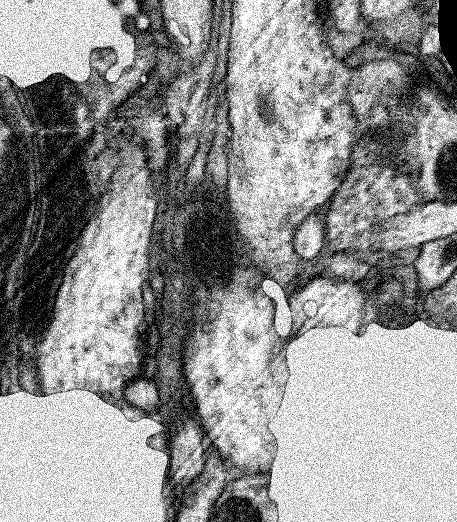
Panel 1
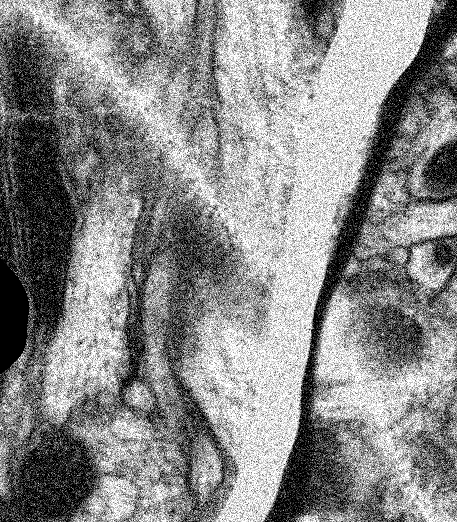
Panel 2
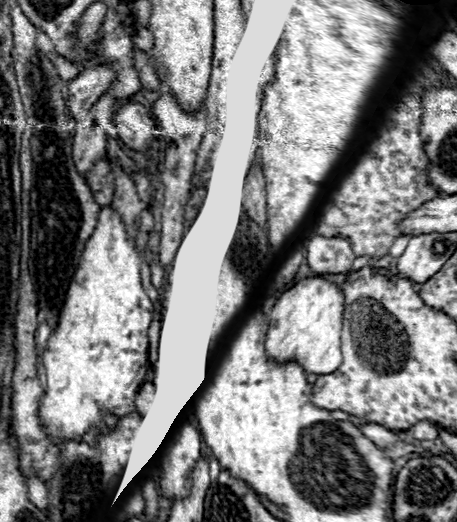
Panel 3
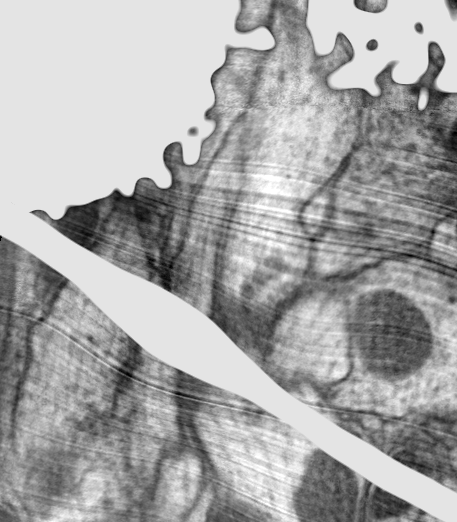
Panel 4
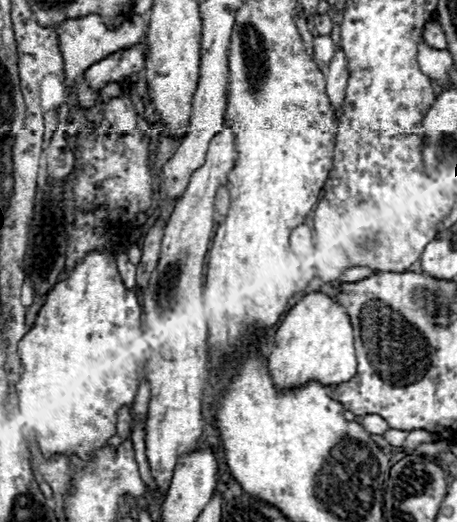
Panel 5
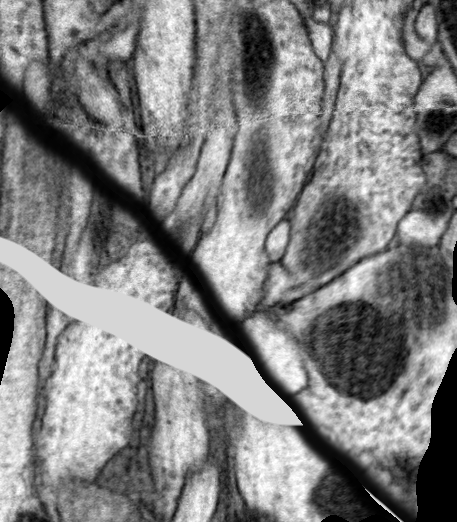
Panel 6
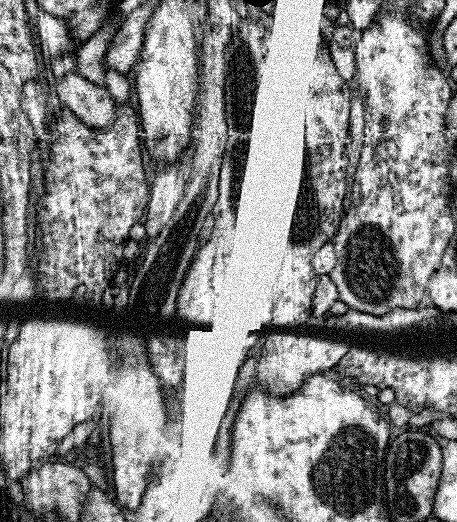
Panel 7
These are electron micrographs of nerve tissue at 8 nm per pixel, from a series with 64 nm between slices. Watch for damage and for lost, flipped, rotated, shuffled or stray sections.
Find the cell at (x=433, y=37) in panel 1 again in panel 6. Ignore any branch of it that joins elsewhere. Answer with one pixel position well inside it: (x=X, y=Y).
(x=426, y=18)

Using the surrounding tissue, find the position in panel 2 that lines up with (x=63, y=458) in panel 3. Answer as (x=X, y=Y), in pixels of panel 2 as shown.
(x=35, y=452)

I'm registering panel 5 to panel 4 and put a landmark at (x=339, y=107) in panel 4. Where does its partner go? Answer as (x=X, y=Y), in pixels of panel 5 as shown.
(x=312, y=131)

